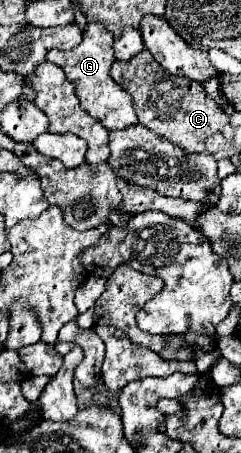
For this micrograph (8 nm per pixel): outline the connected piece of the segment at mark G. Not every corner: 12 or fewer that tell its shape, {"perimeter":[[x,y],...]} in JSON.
{"perimeter":[[88,22],[82,42],[46,60],[76,86],[106,130],[136,124],[132,96],[110,76],[112,34]]}

